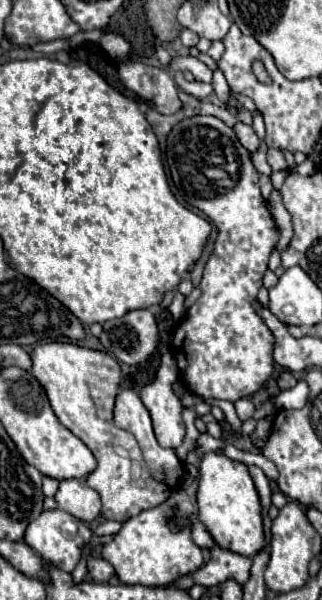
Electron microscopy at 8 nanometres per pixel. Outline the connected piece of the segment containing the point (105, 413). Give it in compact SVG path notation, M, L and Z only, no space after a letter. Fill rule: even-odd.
M61 341L35 345L31 361L31 375L43 385L57 419L77 435L97 459L97 469L87 477L87 485L99 493L103 515L111 521L127 521L149 507L161 505L171 491L165 483L157 483L151 477L137 439L113 423L113 403L121 383L119 361L109 353Z

